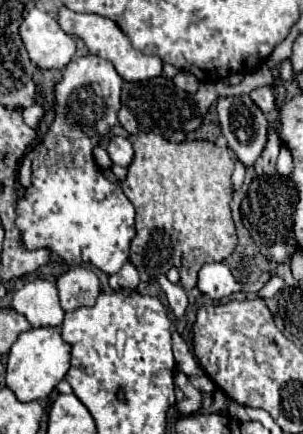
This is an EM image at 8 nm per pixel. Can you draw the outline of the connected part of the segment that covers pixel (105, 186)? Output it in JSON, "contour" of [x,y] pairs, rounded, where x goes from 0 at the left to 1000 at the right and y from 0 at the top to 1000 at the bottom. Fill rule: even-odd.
{"contour":[[[307,124],[248,134],[215,152],[208,184],[182,198],[182,276],[129,346],[96,350],[96,364],[109,369],[109,429],[89,438],[83,456],[56,461],[56,521],[76,535],[69,548],[83,571],[168,571],[182,604],[307,608],[353,631],[380,631],[419,604],[426,558],[446,544],[439,470],[386,424],[366,424],[333,406],[307,364],[307,336],[320,336],[386,281],[399,194],[406,180],[386,171],[380,152]]]}

